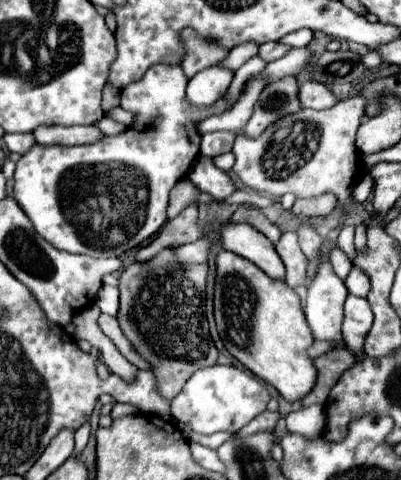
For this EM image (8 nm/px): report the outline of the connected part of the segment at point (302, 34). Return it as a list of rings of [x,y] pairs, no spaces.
[[[302,28],[302,30],[296,30],[296,32],[288,34],[288,36],[284,36],[280,42],[288,44],[288,46],[294,46],[294,48],[304,48],[304,46],[312,40],[312,36],[314,36],[314,32],[312,32],[312,30]]]

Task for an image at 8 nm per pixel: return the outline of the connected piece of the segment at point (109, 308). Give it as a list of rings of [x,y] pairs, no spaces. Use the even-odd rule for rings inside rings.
[[[103,284],[98,291],[96,304],[102,313],[116,317],[119,310],[119,289]]]

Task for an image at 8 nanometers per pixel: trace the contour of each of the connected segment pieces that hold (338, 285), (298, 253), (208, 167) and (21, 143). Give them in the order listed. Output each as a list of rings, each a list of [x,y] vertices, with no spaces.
[[[320,262],[318,274],[310,280],[306,320],[316,342],[332,342],[334,346],[344,346],[342,320],[344,320],[344,300],[348,290],[344,282],[334,276],[330,262]]]
[[[284,232],[276,244],[276,252],[280,254],[286,266],[286,284],[288,286],[304,286],[308,280],[308,260],[298,246],[296,232]]]
[[[198,156],[188,172],[188,178],[192,180],[192,184],[196,188],[200,188],[202,192],[210,194],[214,200],[222,202],[228,196],[232,196],[236,192],[236,186],[232,182],[232,178],[214,166],[212,158],[206,156]]]
[[[6,134],[4,136],[4,142],[6,142],[6,148],[10,152],[18,152],[18,154],[26,154],[34,142],[32,142],[32,134]]]

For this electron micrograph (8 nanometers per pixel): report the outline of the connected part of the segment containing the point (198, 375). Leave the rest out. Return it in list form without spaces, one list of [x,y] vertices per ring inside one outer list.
[[[214,364],[208,368],[200,368],[192,374],[182,392],[172,400],[172,416],[180,422],[190,424],[192,430],[202,434],[212,434],[220,430],[234,434],[250,420],[254,420],[260,412],[264,412],[268,402],[270,392],[266,388],[266,382],[254,376],[250,370]]]

